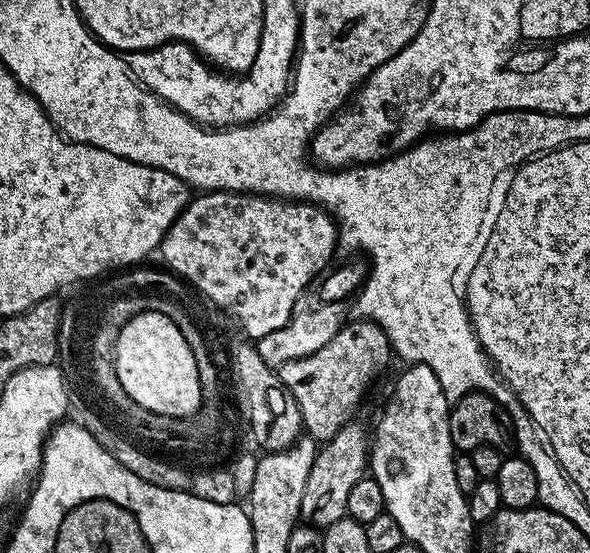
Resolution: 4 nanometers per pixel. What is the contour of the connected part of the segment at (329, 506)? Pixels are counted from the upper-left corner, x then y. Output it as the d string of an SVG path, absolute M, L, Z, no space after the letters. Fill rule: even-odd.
M353 420L344 426L328 442L316 451L314 468L310 468L310 477L306 479L306 492L302 492L301 519L312 526L326 528L349 513L348 501L370 466L370 434Z

